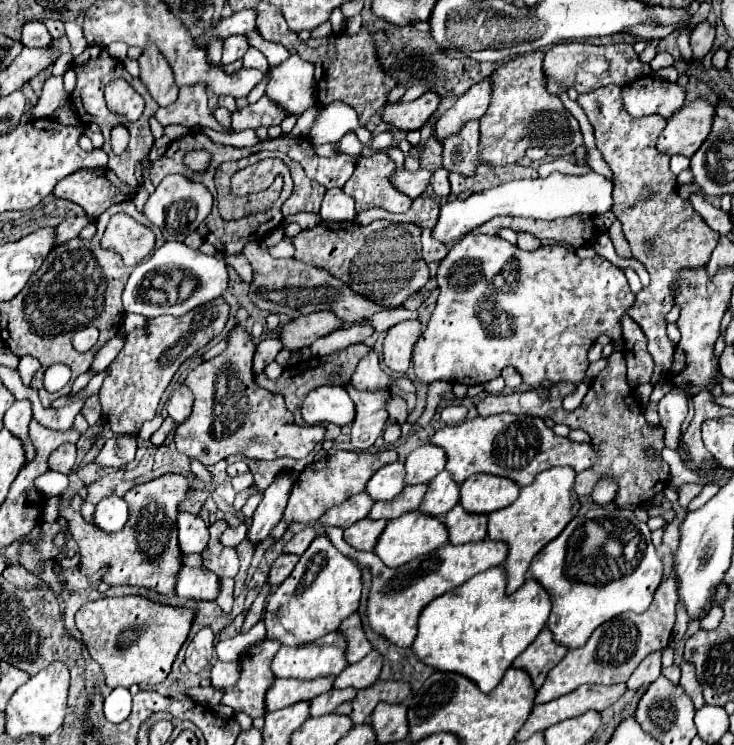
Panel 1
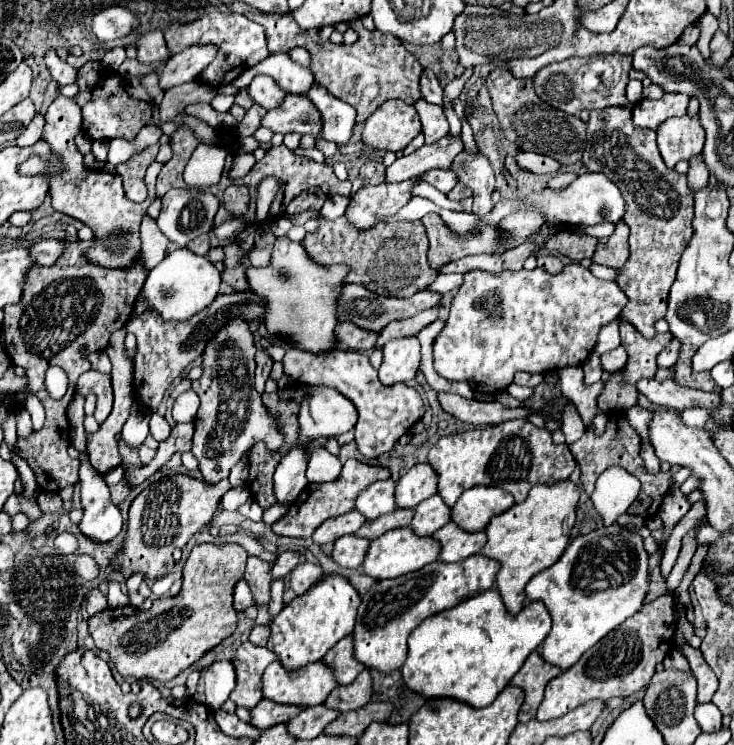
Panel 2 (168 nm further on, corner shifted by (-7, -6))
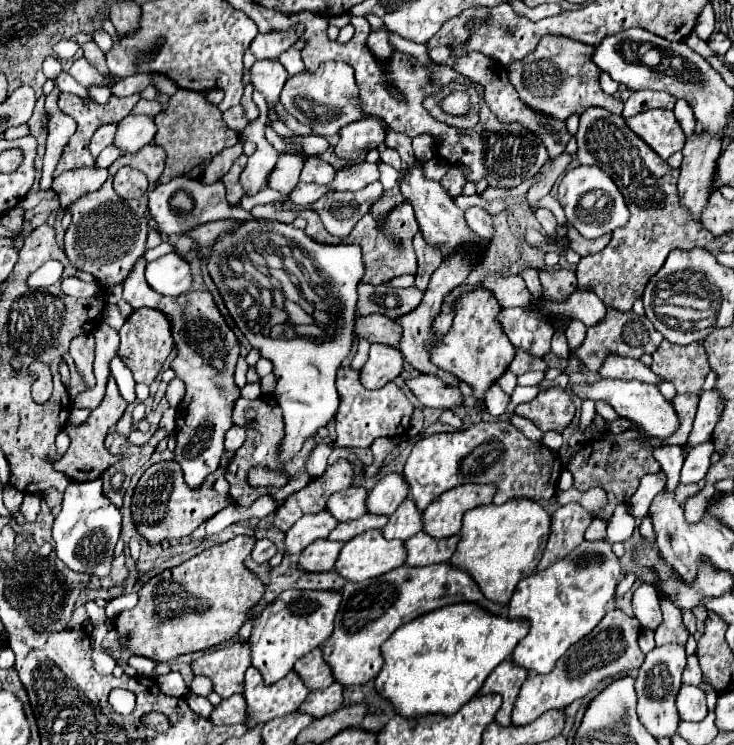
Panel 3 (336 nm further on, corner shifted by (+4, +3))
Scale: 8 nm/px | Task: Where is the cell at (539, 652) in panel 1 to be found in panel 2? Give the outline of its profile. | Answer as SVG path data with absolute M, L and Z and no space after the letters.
M533 651L527 661L523 663L523 667L515 673L515 677L511 679L511 685L517 685L525 691L525 703L523 703L523 711L519 711L519 721L527 723L529 719L535 717L537 707L543 701L543 693L545 693L545 685L557 677L561 673L561 669L557 669L555 665L547 663L539 651Z

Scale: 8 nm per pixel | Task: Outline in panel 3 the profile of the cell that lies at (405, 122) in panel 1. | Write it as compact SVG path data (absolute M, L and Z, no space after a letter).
M378 116L364 118L360 122L352 122L340 130L340 140L334 146L334 152L338 158L344 158L348 162L360 162L364 160L364 154L368 150L378 148L384 144L386 132L382 128L384 120Z

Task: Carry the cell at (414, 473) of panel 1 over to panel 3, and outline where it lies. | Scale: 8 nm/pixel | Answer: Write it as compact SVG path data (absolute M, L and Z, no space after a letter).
M386 474L380 482L368 492L366 498L366 512L368 514L382 514L390 516L408 496L408 484L404 482L402 474Z

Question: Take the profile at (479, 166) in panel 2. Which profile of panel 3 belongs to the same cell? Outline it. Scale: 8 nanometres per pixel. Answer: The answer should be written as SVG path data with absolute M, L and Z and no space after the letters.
M468 208L466 210L466 220L468 226L472 226L472 230L484 240L484 242L492 242L494 240L494 228L492 228L492 216L486 214L482 208Z

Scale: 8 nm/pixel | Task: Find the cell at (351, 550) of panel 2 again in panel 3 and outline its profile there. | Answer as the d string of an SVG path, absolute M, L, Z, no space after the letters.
M326 538L312 542L298 556L298 570L300 572L328 572L328 570L332 570L342 546L344 546L344 542L332 542Z

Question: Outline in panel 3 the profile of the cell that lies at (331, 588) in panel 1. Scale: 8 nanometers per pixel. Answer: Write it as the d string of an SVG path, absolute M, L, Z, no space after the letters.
M286 590L260 612L260 616L254 620L248 644L252 666L262 674L268 686L282 680L294 668L298 658L322 646L322 642L332 634L340 598L342 598L340 592Z

